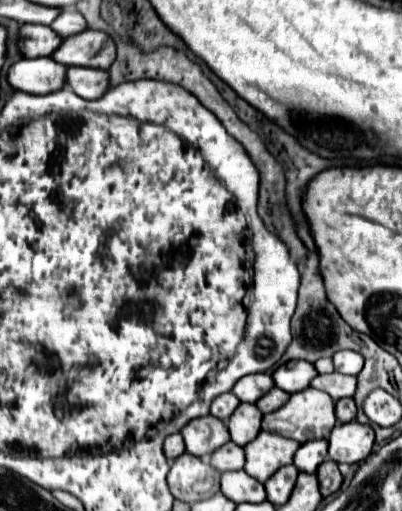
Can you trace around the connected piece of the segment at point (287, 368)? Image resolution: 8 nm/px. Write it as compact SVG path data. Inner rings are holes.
M290 360L290 362L282 364L280 368L276 368L274 374L272 374L272 378L274 378L274 384L280 390L286 390L288 394L294 394L298 390L308 388L310 380L316 374L318 372L316 372L314 364L310 364L306 360Z

